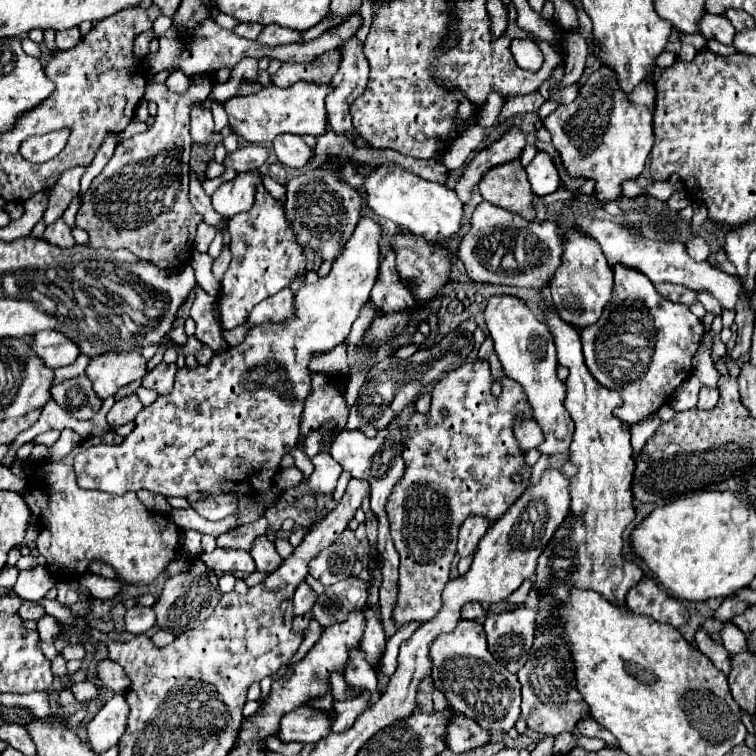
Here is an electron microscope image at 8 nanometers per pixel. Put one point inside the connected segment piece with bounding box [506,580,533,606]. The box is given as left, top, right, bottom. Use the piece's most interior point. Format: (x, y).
(518, 597)

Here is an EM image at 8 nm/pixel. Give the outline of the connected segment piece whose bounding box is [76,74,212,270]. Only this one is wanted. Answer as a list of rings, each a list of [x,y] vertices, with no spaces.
[[[196,74],[190,76],[190,88],[182,94],[170,92],[166,84],[150,82],[145,88],[144,99],[154,101],[158,107],[158,114],[154,124],[142,132],[132,136],[130,140],[124,140],[120,146],[116,146],[114,156],[104,166],[104,170],[94,178],[88,192],[84,194],[84,200],[80,204],[80,210],[76,214],[76,226],[86,230],[90,236],[92,248],[108,248],[108,250],[120,250],[126,248],[138,258],[152,262],[154,266],[162,268],[180,268],[190,264],[192,252],[194,252],[194,236],[196,226],[202,222],[202,216],[194,210],[194,206],[188,200],[188,182],[190,182],[190,168],[188,158],[192,150],[192,138],[190,138],[190,106],[194,102],[202,102],[208,98],[212,86],[208,84],[208,78],[212,82],[212,76],[208,74]]]

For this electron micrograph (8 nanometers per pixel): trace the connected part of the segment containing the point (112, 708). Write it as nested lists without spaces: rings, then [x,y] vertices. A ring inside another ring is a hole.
[[[116,692],[88,724],[88,742],[96,754],[102,754],[118,742],[128,722],[128,702],[124,692]]]

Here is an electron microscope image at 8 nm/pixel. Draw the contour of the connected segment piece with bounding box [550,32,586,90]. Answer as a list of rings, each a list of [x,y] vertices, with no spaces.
[[[568,32],[564,38],[564,48],[568,50],[564,78],[558,84],[550,84],[550,90],[560,90],[570,84],[576,84],[586,68],[586,42],[578,32]]]

